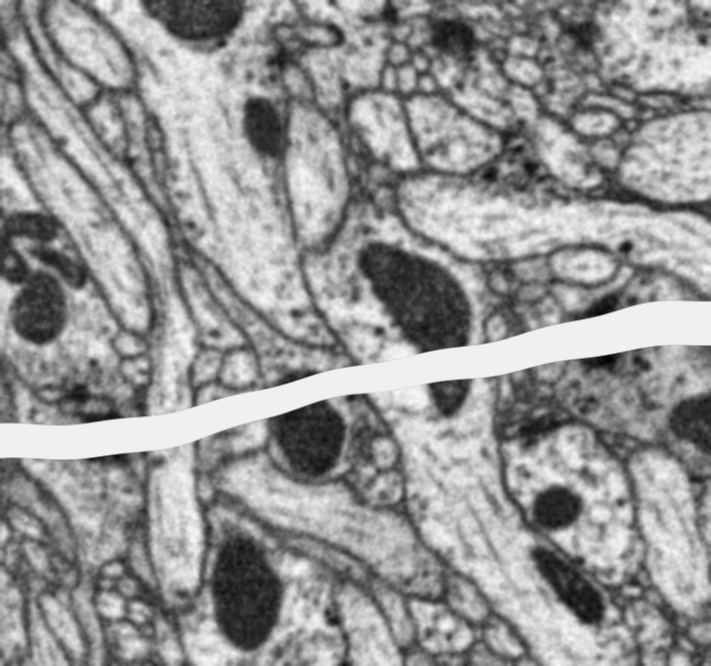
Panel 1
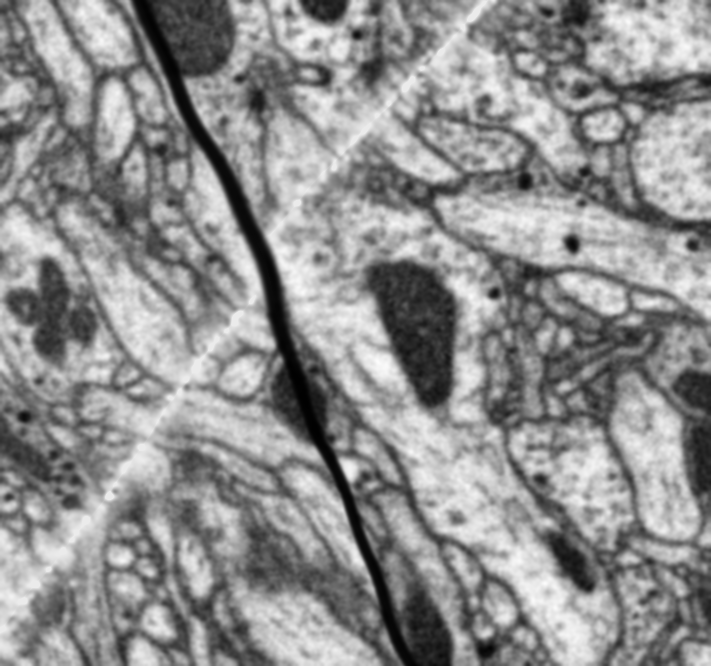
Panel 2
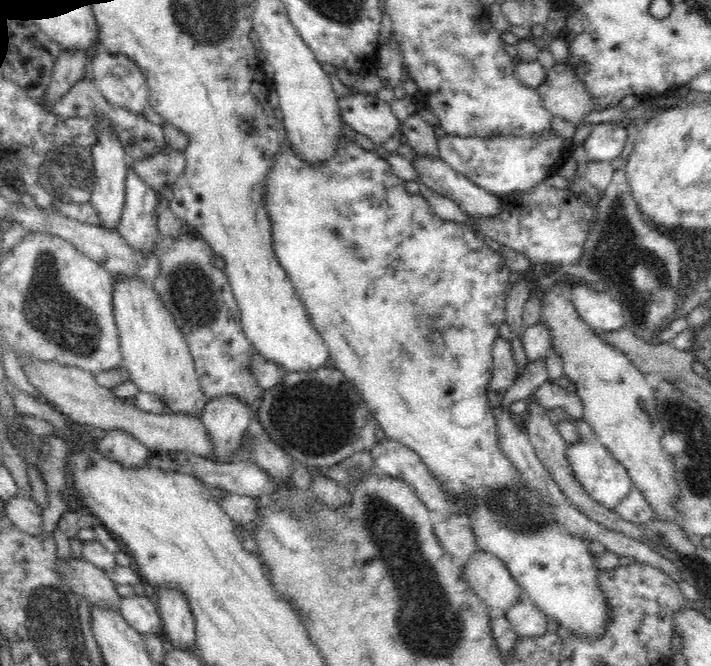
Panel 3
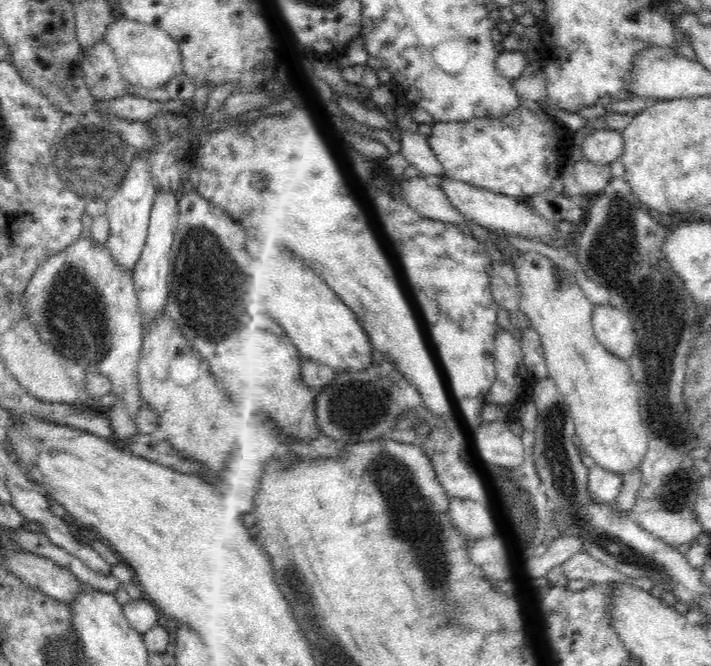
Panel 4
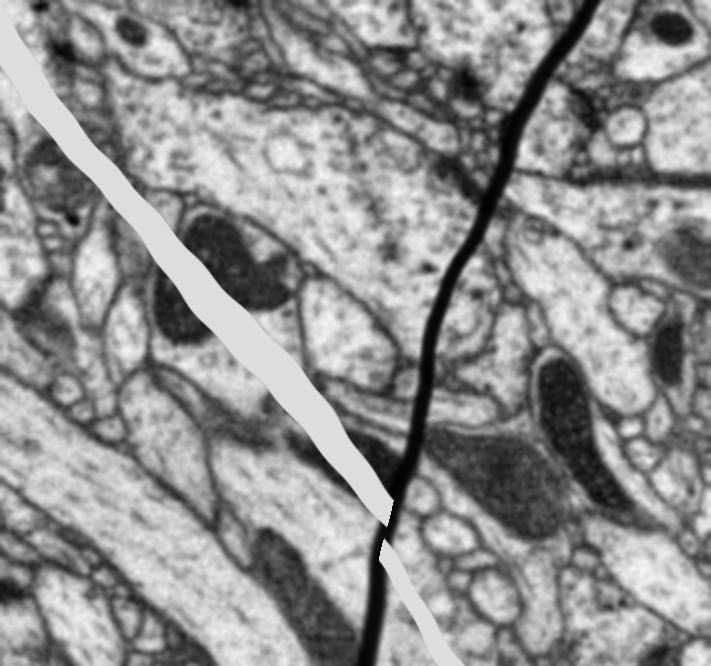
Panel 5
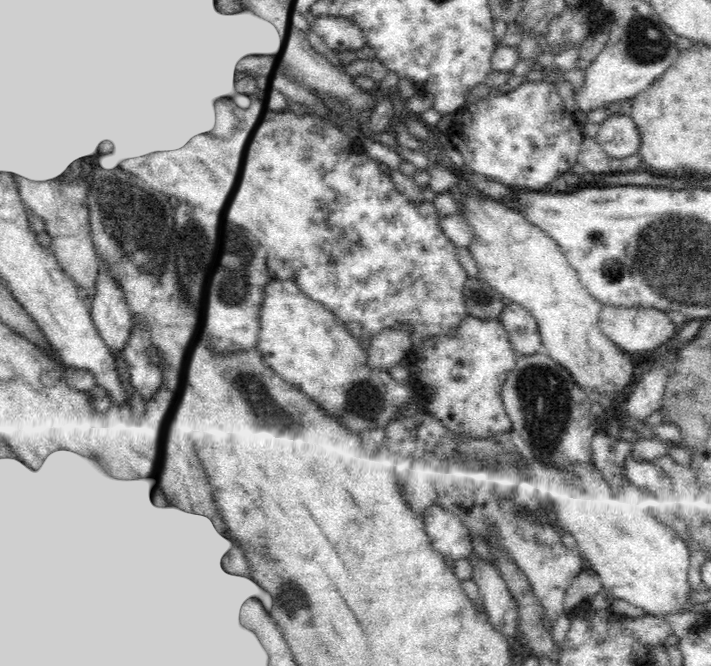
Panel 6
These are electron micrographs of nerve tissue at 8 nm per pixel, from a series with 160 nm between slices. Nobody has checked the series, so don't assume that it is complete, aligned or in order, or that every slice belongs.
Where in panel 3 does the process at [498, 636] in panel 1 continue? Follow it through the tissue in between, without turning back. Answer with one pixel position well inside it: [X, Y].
[489, 578]

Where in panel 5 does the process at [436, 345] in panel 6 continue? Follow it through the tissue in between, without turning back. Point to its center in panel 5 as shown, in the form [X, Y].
[501, 371]

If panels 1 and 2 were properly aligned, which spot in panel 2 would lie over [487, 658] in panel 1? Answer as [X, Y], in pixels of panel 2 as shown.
[497, 644]

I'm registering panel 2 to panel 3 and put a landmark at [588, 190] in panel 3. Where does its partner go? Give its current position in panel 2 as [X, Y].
[596, 174]

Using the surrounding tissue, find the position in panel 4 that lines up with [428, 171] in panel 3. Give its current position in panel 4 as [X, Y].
[405, 164]

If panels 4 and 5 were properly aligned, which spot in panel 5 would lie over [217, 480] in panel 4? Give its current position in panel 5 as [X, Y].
[198, 485]

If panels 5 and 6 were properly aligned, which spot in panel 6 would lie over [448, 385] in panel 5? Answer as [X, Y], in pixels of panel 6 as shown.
[432, 399]

